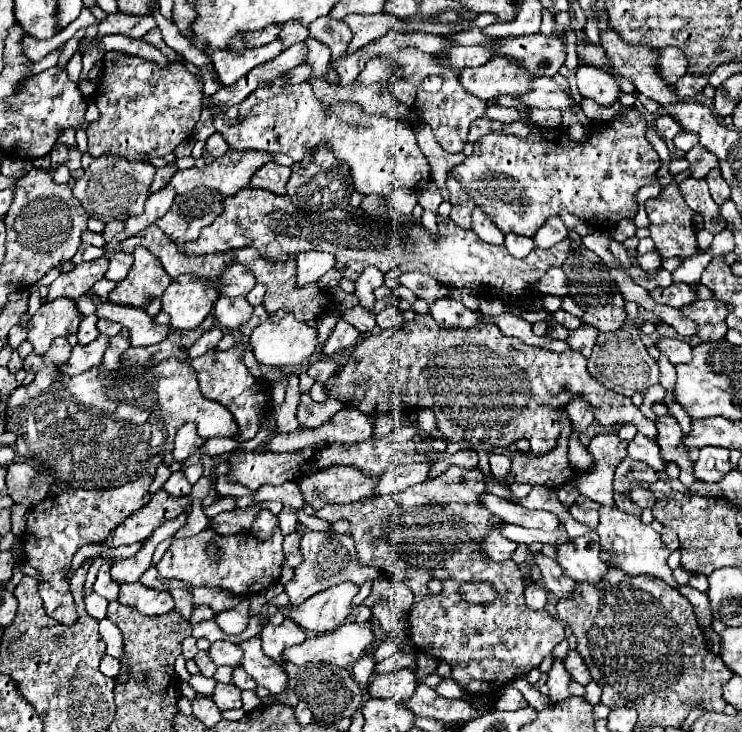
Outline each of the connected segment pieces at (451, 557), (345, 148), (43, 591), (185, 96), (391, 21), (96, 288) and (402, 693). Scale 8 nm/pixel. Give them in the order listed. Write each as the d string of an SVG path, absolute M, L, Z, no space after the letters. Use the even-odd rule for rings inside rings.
M448 467L440 477L422 481L402 493L396 495L378 495L356 503L346 505L326 505L314 515L320 519L346 519L350 521L350 531L358 563L380 569L382 577L392 579L396 583L406 583L414 593L414 603L408 611L410 621L410 643L418 651L428 651L440 661L446 661L452 667L450 677L468 693L468 695L494 695L506 683L526 675L536 669L540 661L552 653L552 649L564 639L562 623L550 615L548 611L532 611L524 601L524 583L520 569L514 561L496 563L484 559L480 551L476 551L476 539L484 539L488 531L504 521L490 513L482 505L482 495L486 495L486 475L480 469L460 469ZM438 579L442 583L442 591L432 595L428 591L428 581ZM466 581L484 581L494 585L498 597L486 605L468 603L460 597L460 583Z
M280 77L272 85L270 83L262 85L240 105L236 123L232 127L226 127L226 131L228 135L224 139L230 145L230 149L240 149L240 151L256 149L256 151L268 151L268 153L284 153L292 157L294 161L300 161L308 147L314 147L324 141L332 147L334 155L350 167L352 179L356 183L356 191L364 195L372 193L372 195L380 195L386 199L394 189L400 189L400 187L412 189L414 185L416 189L422 189L428 183L428 161L416 143L414 129L408 123L400 119L392 119L392 117L368 115L362 111L358 103L350 103L350 101L326 105L314 95L308 83L288 85L284 83L284 77Z
M144 475L138 481L126 483L116 489L86 491L86 489L64 489L60 495L50 495L42 503L30 509L26 521L26 535L22 541L26 563L40 575L40 595L44 601L46 615L62 625L72 625L78 619L76 605L70 593L66 573L72 567L72 557L82 545L104 543L108 535L134 511L150 501L148 487L154 481L152 475Z
M108 51L104 55L104 77L98 79L94 99L100 109L100 121L90 123L86 129L88 153L92 157L124 155L130 161L144 161L146 157L164 157L166 153L172 153L184 139L192 135L202 113L202 83L198 83L198 79L192 73L188 73L188 69L182 63L172 63L160 69L152 61L120 51Z
M386 11L376 15L348 15L344 23L348 23L350 29L354 31L354 37L346 49L347 53L356 52L368 41L386 35L392 27L398 27L398 21Z
M106 278L101 279L100 281L96 282L92 287L92 291L97 294L102 301L109 301L109 293L113 290L116 286L116 283L110 281Z
M402 669L394 673L376 675L368 687L368 695L374 699L392 697L398 701L408 701L414 695L416 689L416 677L412 671Z

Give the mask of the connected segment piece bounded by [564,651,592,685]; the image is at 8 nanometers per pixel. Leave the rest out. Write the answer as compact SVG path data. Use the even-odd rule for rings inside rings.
M570 651L570 653L568 653L564 667L566 667L566 671L572 675L572 679L574 679L576 683L588 685L588 683L592 681L592 677L588 675L588 669L586 669L582 657L578 655L578 651Z

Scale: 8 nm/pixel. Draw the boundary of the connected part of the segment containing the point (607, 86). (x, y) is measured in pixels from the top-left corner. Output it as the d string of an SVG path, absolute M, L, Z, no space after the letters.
M580 65L576 73L576 81L584 97L590 97L604 107L612 107L622 93L620 85L610 73L592 65Z

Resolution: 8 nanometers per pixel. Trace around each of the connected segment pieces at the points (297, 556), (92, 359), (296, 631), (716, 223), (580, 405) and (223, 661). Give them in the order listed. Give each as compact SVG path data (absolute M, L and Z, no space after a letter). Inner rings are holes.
M290 533L284 537L284 557L286 557L286 565L290 569L296 569L302 561L302 553L300 553L300 533Z
M100 335L90 345L76 345L76 347L72 347L70 359L64 363L64 367L76 367L76 373L98 367L106 347L108 347L108 337L106 335Z
M284 619L282 625L272 625L268 623L262 633L262 649L268 657L272 657L276 663L282 663L282 651L286 647L298 645L306 639L306 633L302 627L298 627L292 619Z
M688 179L680 183L680 193L694 213L700 213L704 227L712 233L720 233L726 227L726 219L720 215L720 207L712 203L708 183L704 179ZM714 219L714 221L712 221Z
M572 399L566 405L566 413L568 413L568 421L572 423L572 431L576 429L576 431L584 433L588 429L588 425L594 421L592 407L584 399Z
M216 641L210 645L208 649L208 655L210 659L220 667L220 665L232 665L236 667L240 663L240 657L242 657L242 651L238 645L234 643L226 643L226 641Z

